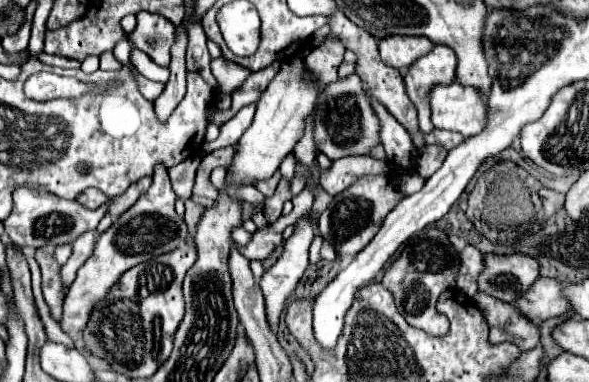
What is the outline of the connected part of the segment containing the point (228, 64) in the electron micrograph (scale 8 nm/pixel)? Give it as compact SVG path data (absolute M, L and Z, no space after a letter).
M224 57L212 59L212 73L224 93L232 93L232 89L238 89L246 81L246 77L250 75L248 69L236 65Z

